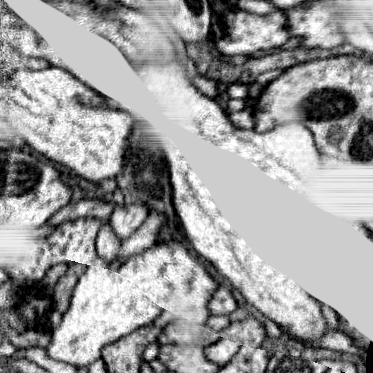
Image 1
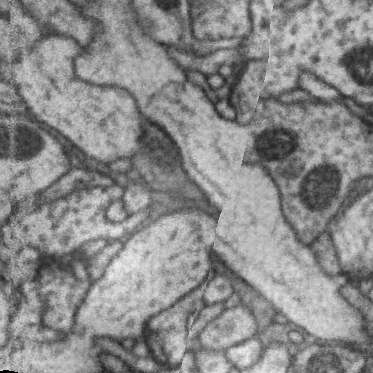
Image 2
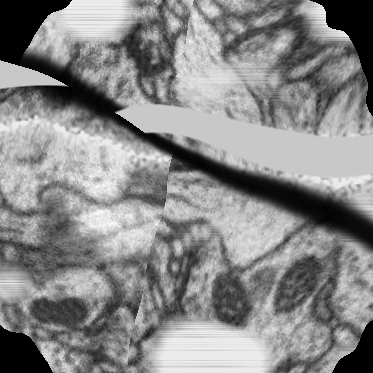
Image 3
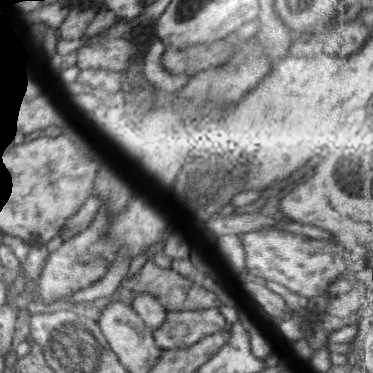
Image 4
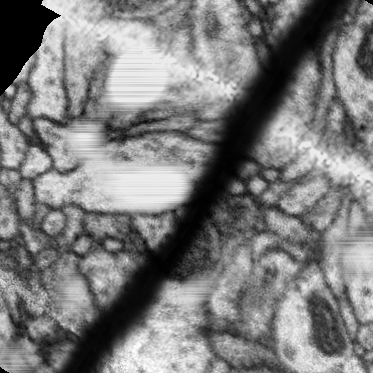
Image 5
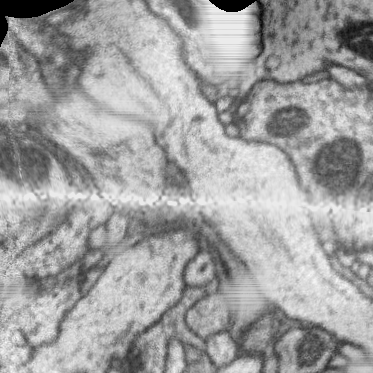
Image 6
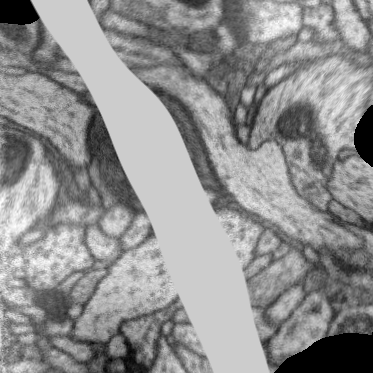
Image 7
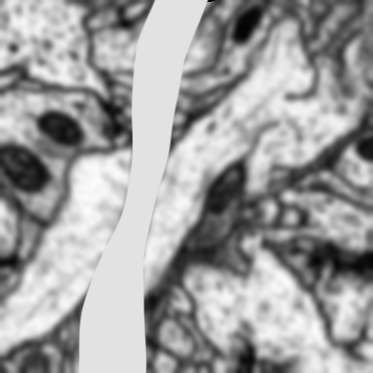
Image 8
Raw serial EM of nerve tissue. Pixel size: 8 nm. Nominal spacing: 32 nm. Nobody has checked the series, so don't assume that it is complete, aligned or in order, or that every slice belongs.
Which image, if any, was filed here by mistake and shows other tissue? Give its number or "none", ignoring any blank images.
none

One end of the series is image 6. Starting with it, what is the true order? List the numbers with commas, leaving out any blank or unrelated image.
6, 8, 2, 3, 1, 7, 4, 5

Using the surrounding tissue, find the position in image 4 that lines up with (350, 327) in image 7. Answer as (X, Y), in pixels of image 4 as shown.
(82, 334)

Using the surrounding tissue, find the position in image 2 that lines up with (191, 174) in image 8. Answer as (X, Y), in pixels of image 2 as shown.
(196, 135)

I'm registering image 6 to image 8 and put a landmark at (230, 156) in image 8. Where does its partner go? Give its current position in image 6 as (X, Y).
(175, 146)

